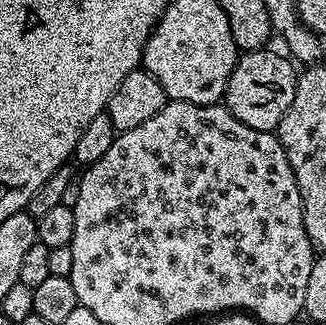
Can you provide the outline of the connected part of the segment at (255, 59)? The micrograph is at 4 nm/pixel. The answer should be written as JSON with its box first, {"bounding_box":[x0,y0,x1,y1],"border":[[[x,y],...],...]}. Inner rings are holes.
{"bounding_box":[225,49,297,132],"border":[[[264,49],[244,51],[235,61],[235,68],[227,82],[225,106],[237,121],[249,129],[274,132],[293,105],[297,67],[286,54]]]}

